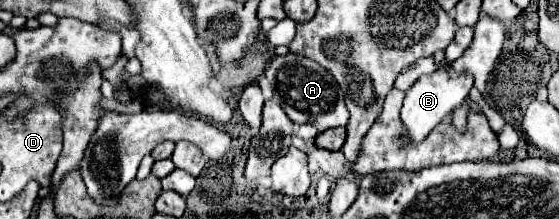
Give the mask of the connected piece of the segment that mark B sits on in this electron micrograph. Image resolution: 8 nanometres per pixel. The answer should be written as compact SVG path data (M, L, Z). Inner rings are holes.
M444 66L444 68L438 68L432 74L420 76L418 82L406 92L400 116L402 116L402 122L404 122L408 134L414 142L424 140L436 124L440 124L456 106L460 106L468 98L470 88L474 86L472 74L456 74L454 72L454 76L452 76L450 72L452 70Z

